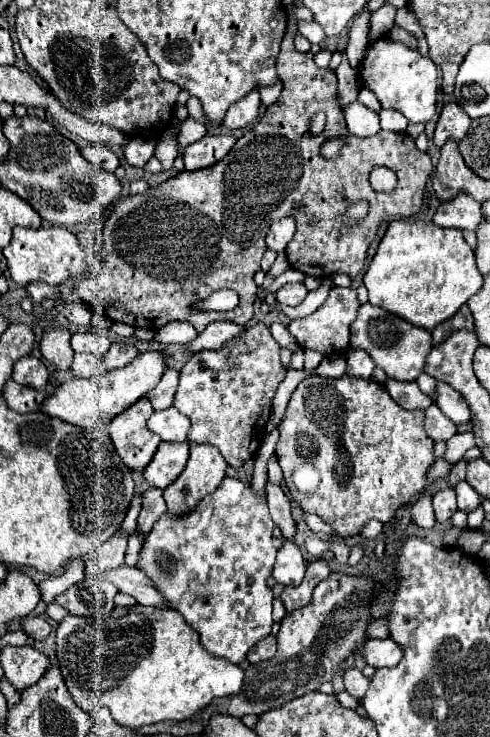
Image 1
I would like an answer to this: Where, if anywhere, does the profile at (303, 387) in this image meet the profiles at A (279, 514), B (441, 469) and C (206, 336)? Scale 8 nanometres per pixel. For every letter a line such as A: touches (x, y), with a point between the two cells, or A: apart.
A: touches (286, 490)
B: touches (426, 470)
C: apart

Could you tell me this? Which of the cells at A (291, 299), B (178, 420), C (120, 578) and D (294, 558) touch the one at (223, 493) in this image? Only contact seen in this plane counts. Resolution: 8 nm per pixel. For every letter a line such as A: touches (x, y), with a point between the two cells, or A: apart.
A: apart
B: apart
C: touches (153, 585)
D: touches (274, 562)

